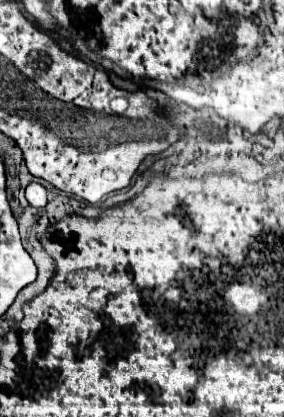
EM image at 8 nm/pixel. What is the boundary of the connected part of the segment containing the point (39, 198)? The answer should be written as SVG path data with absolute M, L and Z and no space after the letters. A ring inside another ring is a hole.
M35 182L29 184L25 190L25 196L27 196L29 204L35 208L43 208L47 204L47 188L41 184L35 184Z

